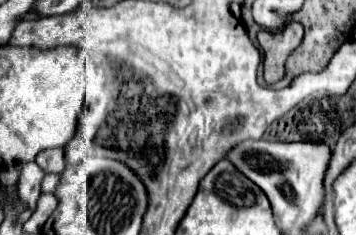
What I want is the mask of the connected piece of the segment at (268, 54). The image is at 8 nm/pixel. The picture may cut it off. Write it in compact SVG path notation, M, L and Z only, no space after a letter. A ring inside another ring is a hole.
M298 22L287 24L287 35L282 32L261 30L257 35L258 43L263 50L263 66L267 84L275 84L285 76L285 62L289 54L301 44L304 28Z

